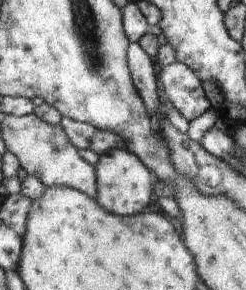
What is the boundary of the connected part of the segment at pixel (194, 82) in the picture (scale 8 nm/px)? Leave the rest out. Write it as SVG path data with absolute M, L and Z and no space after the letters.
M177 61L164 65L159 69L158 78L167 93L169 103L187 121L197 119L212 107L201 87L202 81L186 65Z

